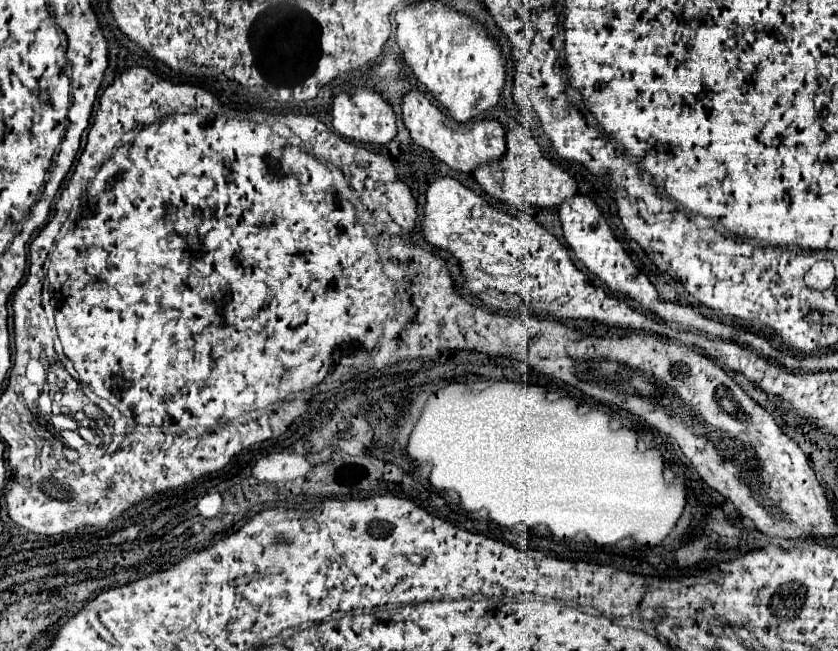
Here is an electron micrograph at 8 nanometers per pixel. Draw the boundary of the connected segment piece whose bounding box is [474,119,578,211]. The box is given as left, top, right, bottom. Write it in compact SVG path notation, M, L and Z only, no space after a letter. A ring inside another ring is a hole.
M514 119L508 121L506 131L506 157L500 159L496 165L482 165L474 173L480 187L494 199L504 205L514 207L516 211L526 211L526 207L540 207L540 209L558 209L564 201L576 197L576 183L574 179L556 167L550 159L546 159L528 129L524 129Z

